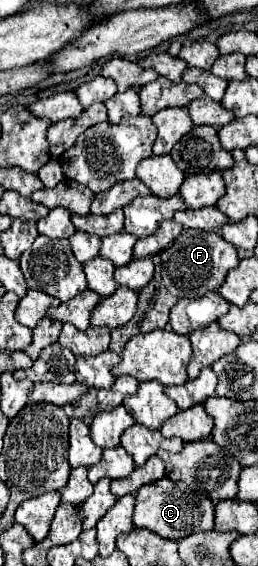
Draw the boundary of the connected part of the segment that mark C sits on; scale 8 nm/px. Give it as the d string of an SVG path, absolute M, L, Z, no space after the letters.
M163 478L159 482L145 484L139 490L133 522L135 522L135 526L149 528L163 538L181 540L193 532L213 530L213 518L215 518L215 506L207 496L191 490L183 482L173 482L169 478Z

